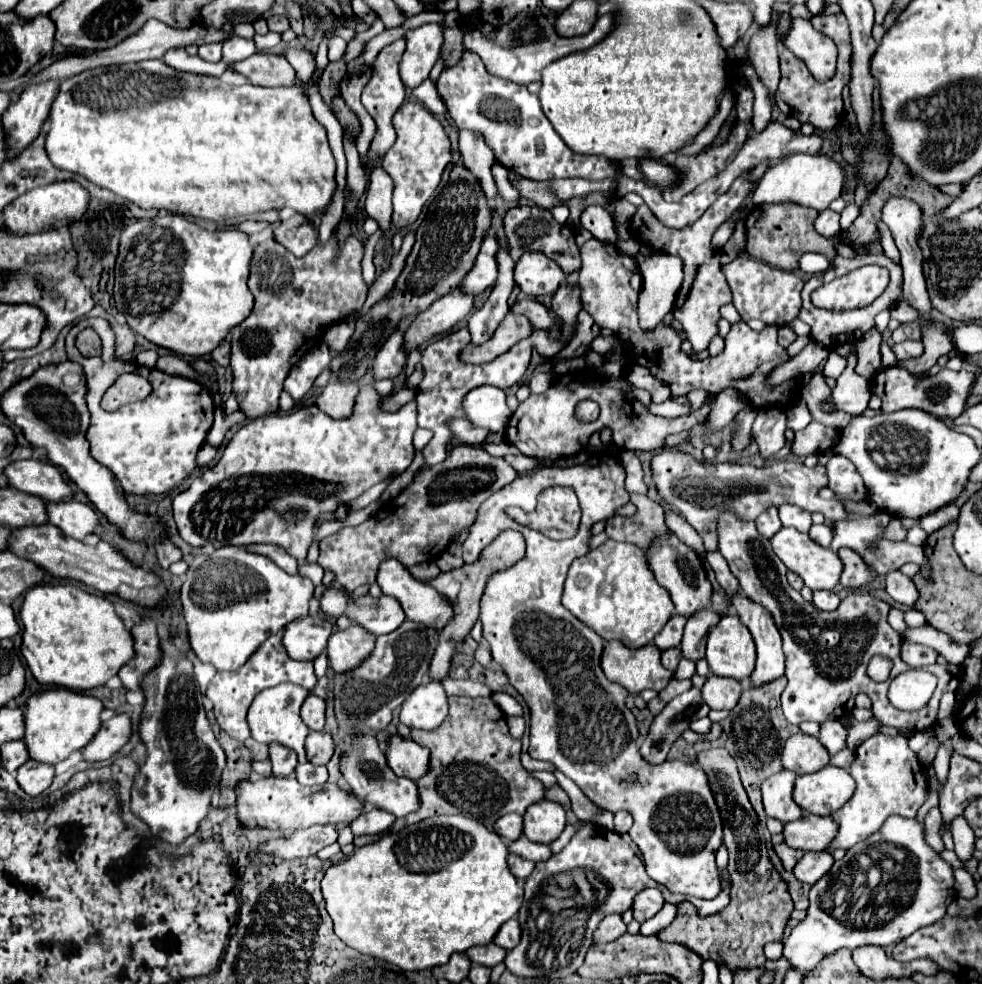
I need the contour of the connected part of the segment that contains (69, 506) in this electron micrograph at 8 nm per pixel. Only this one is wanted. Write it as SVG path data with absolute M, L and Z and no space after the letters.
M69 500L65 504L47 504L49 508L49 522L61 528L67 536L75 540L85 540L87 536L95 534L99 528L99 514L77 500Z

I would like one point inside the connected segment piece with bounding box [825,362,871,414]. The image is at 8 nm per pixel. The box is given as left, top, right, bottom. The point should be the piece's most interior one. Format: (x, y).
(852, 393)

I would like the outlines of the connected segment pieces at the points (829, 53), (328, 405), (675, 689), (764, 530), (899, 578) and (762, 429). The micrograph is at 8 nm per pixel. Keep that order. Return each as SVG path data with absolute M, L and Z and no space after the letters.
M793 20L783 46L805 62L817 82L827 82L833 78L837 66L837 46L833 44L833 40L817 32L811 26L811 20Z
M331 380L323 388L323 394L317 398L317 406L331 418L349 418L353 414L353 404L357 394L359 388L355 384Z
M673 678L671 684L659 694L659 698L661 698L663 702L669 702L671 698L675 698L675 696L687 692L689 688L691 688L691 680L677 680L677 678Z
M767 508L757 520L757 532L765 538L771 538L779 528L781 528L781 522L779 522L779 516L777 516L777 508Z
M899 570L887 574L887 594L895 598L895 602L911 606L917 600L917 588L909 576L903 576Z
M763 408L753 422L753 440L759 446L759 454L769 458L785 446L785 410Z

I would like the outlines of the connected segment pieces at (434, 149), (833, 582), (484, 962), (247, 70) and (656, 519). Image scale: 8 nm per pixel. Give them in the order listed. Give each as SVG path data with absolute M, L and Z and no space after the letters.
M419 102L403 104L393 116L393 126L397 142L383 156L381 168L393 178L393 224L397 230L403 230L417 220L419 212L432 199L443 170L453 162L453 154L441 122Z
M781 528L771 538L771 546L773 546L773 552L779 556L779 560L787 566L787 570L801 576L805 586L809 586L811 590L831 590L839 584L839 574L843 568L839 556L835 552L831 552L829 548L815 544L809 538L809 534L801 534L795 528Z
M491 942L491 944L485 944L485 946L473 946L473 948L469 948L465 954L469 956L469 960L471 960L473 964L481 964L481 966L493 968L493 966L497 966L499 962L505 960L507 950L497 948L497 944Z
M253 54L249 60L237 62L237 74L261 86L293 86L297 72L293 66L275 54Z
M631 494L629 502L635 504L637 512L633 516L609 518L605 532L611 540L631 542L645 550L651 544L655 532L667 532L667 526L663 522L663 506L645 494Z

